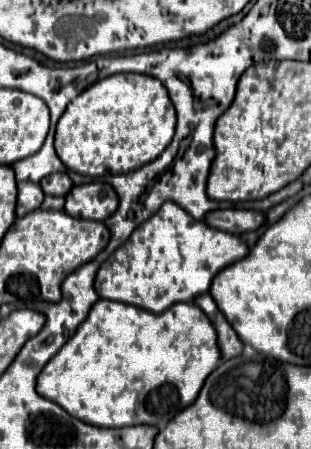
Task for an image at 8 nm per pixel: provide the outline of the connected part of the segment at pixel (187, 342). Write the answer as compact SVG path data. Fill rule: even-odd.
M97 300L87 320L77 328L71 342L67 342L41 370L37 378L37 392L43 398L63 406L71 416L93 426L123 428L135 424L167 424L183 408L191 406L207 376L219 366L221 352L217 332L205 312L193 302L171 306L167 312L151 314L131 304Z

